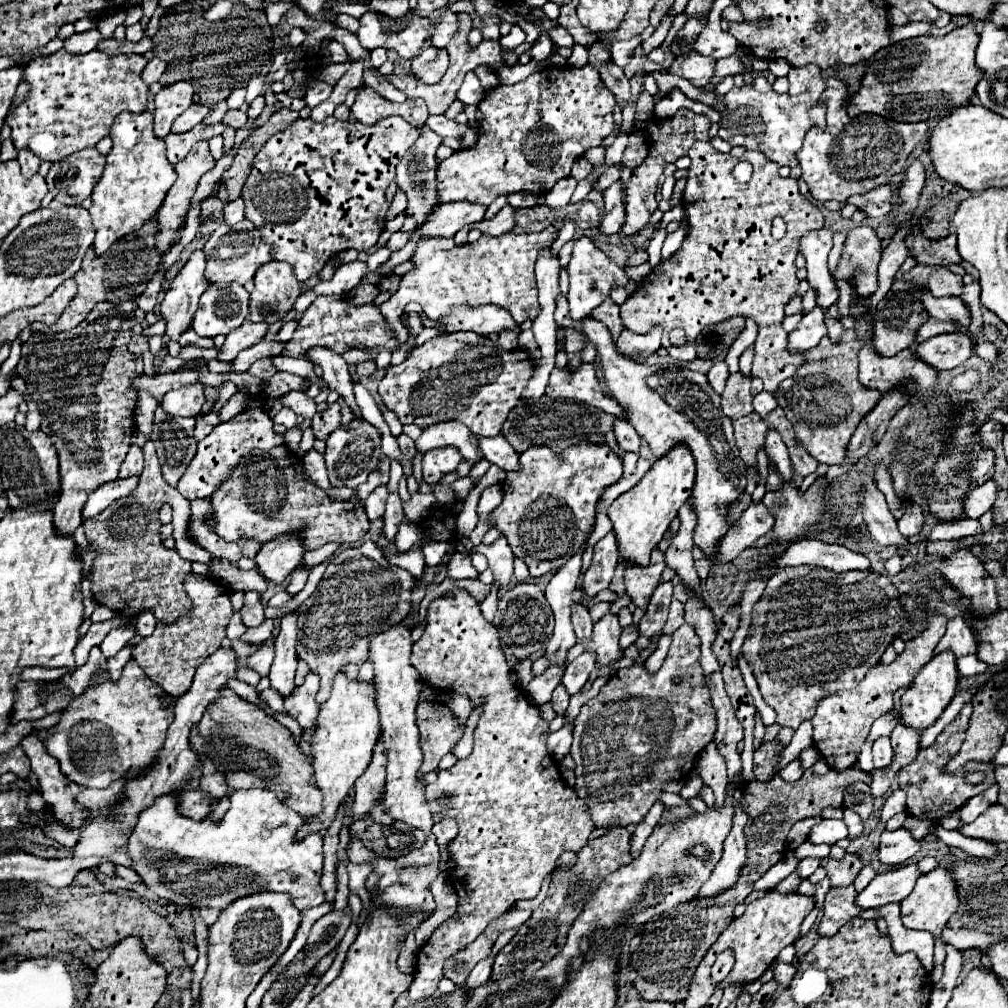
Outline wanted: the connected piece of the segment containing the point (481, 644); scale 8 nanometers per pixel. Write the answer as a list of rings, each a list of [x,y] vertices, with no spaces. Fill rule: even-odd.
[[[453,589],[431,601],[425,623],[421,639],[413,643],[413,667],[427,685],[441,691],[463,691],[473,703],[485,699],[485,711],[473,733],[473,753],[451,769],[439,771],[437,781],[427,785],[427,805],[431,813],[441,813],[443,819],[455,819],[459,825],[457,837],[447,845],[449,863],[453,865],[449,869],[449,881],[457,893],[457,913],[445,921],[417,953],[417,969],[407,991],[411,1001],[431,997],[443,979],[445,961],[473,943],[487,923],[511,909],[515,901],[533,899],[539,893],[543,879],[555,869],[559,855],[563,851],[579,851],[595,829],[585,803],[581,803],[577,793],[563,783],[557,761],[547,753],[545,741],[549,735],[549,721],[541,717],[539,707],[529,703],[523,691],[511,681],[511,667],[503,655],[499,631],[481,615],[479,603],[467,591]]]

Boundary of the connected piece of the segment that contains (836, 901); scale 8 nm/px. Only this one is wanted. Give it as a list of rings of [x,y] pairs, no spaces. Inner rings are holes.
[[[853,885],[831,889],[825,897],[823,919],[819,923],[821,935],[835,935],[851,917],[857,917],[863,909],[855,903],[857,891]]]

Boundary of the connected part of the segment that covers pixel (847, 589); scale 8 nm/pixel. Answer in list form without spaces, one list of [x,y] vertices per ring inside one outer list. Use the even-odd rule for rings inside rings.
[[[813,565],[779,567],[769,577],[763,597],[753,607],[753,621],[743,643],[743,657],[753,669],[765,703],[775,709],[777,723],[797,729],[801,721],[815,715],[815,703],[821,695],[857,687],[865,677],[863,669],[877,663],[885,647],[893,643],[895,635],[907,631],[907,627],[905,611],[899,607],[899,591],[891,585],[887,575],[865,571],[865,585],[843,585],[843,575],[829,569]]]

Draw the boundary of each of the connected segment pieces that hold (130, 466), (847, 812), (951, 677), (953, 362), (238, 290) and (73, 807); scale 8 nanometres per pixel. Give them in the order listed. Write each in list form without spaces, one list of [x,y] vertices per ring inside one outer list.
[[[131,445],[123,465],[121,465],[121,471],[119,471],[119,477],[131,477],[131,475],[141,475],[143,471],[143,453],[141,453],[141,447],[137,445]]]
[[[843,807],[843,821],[845,821],[845,825],[847,825],[847,829],[849,829],[849,835],[847,835],[847,839],[857,839],[857,837],[861,837],[863,833],[863,821],[861,817],[855,813],[855,811],[851,811],[851,809],[847,809],[847,807]]]
[[[943,651],[935,655],[915,677],[911,687],[901,697],[901,719],[905,725],[915,729],[927,729],[935,723],[935,719],[943,713],[943,709],[949,705],[951,697],[957,693],[959,685],[959,671],[957,671],[957,657],[951,655],[951,651]]]
[[[943,333],[935,335],[921,345],[917,345],[917,355],[925,359],[931,367],[939,369],[953,369],[963,365],[975,351],[975,343],[967,333]]]
[[[209,283],[209,289],[201,295],[199,309],[193,317],[193,329],[201,337],[227,335],[237,329],[249,315],[249,293],[239,283],[217,287]]]
[[[31,731],[29,735],[25,735],[21,739],[21,749],[25,751],[25,755],[29,757],[31,761],[31,771],[37,775],[37,781],[39,781],[39,791],[45,799],[45,803],[49,803],[55,819],[67,827],[73,827],[73,829],[79,829],[83,823],[85,823],[85,809],[83,807],[77,807],[77,803],[73,803],[77,791],[81,789],[77,783],[73,783],[67,775],[61,773],[59,769],[59,761],[55,757],[51,757],[47,751],[45,751],[45,745],[39,741],[37,737],[37,731]]]

